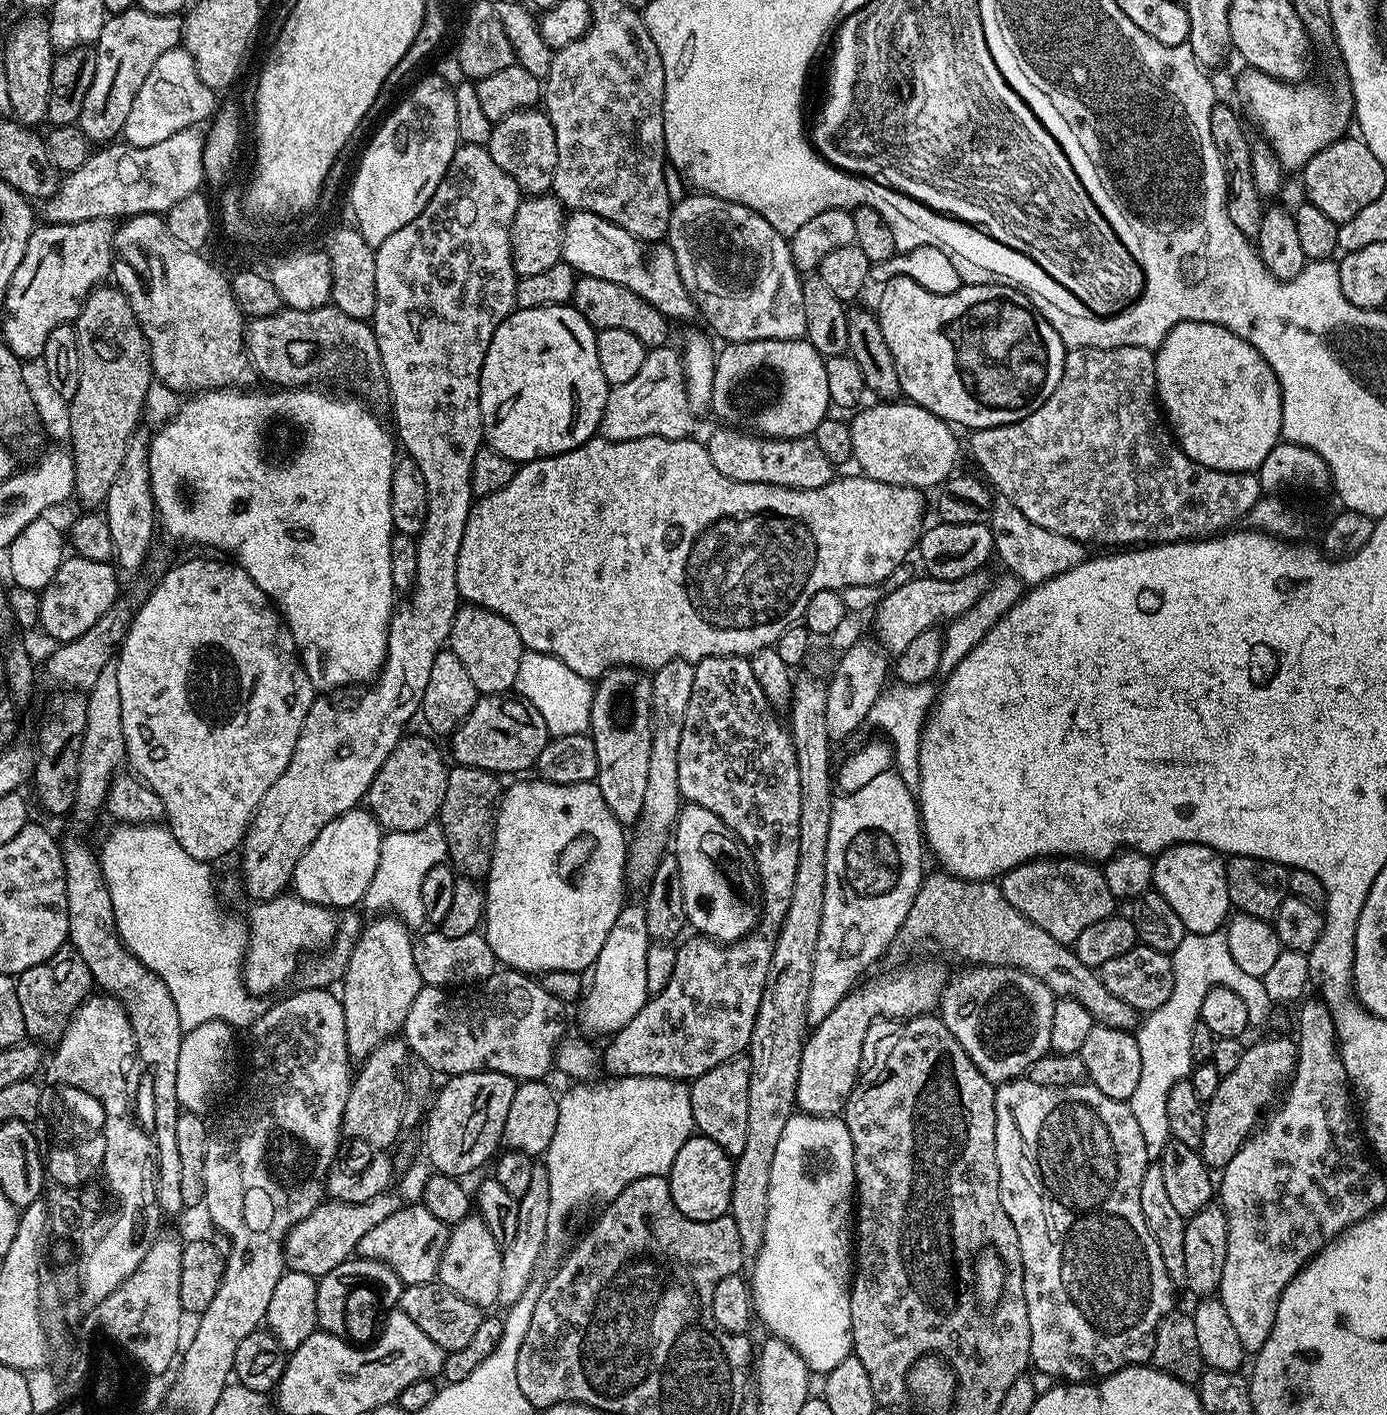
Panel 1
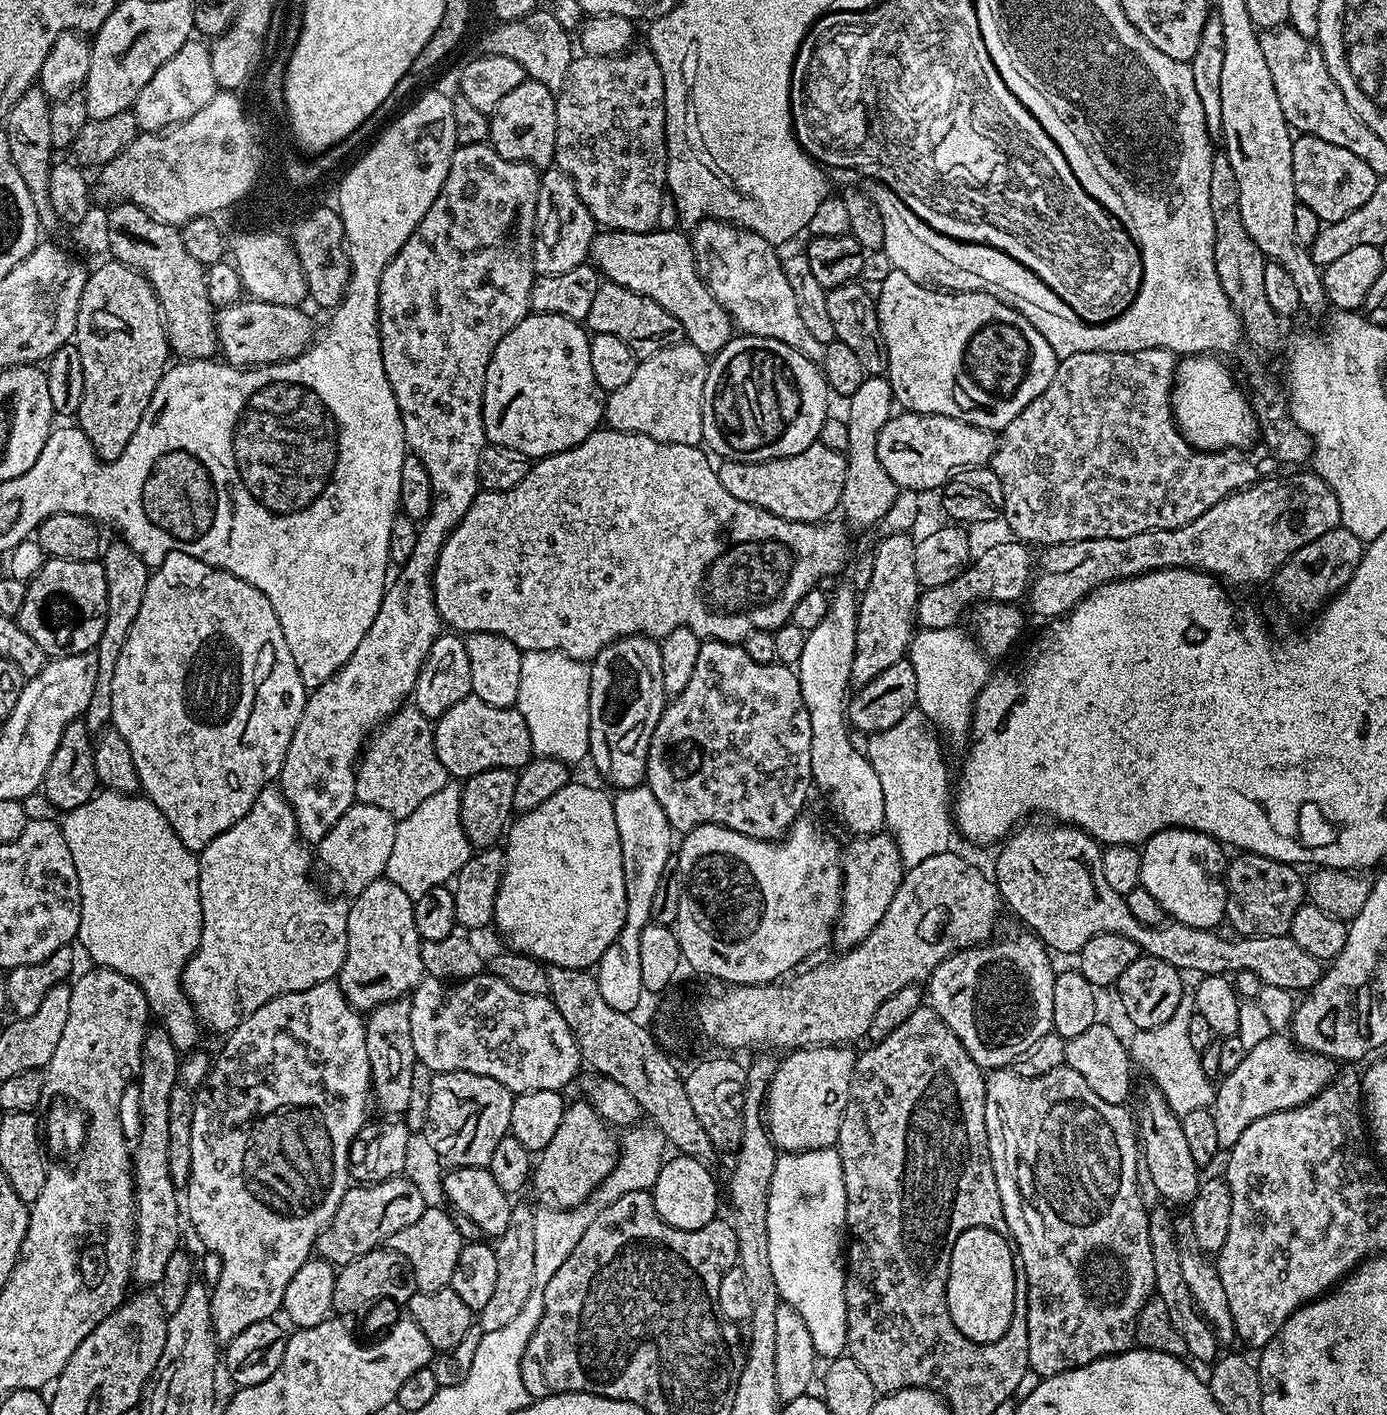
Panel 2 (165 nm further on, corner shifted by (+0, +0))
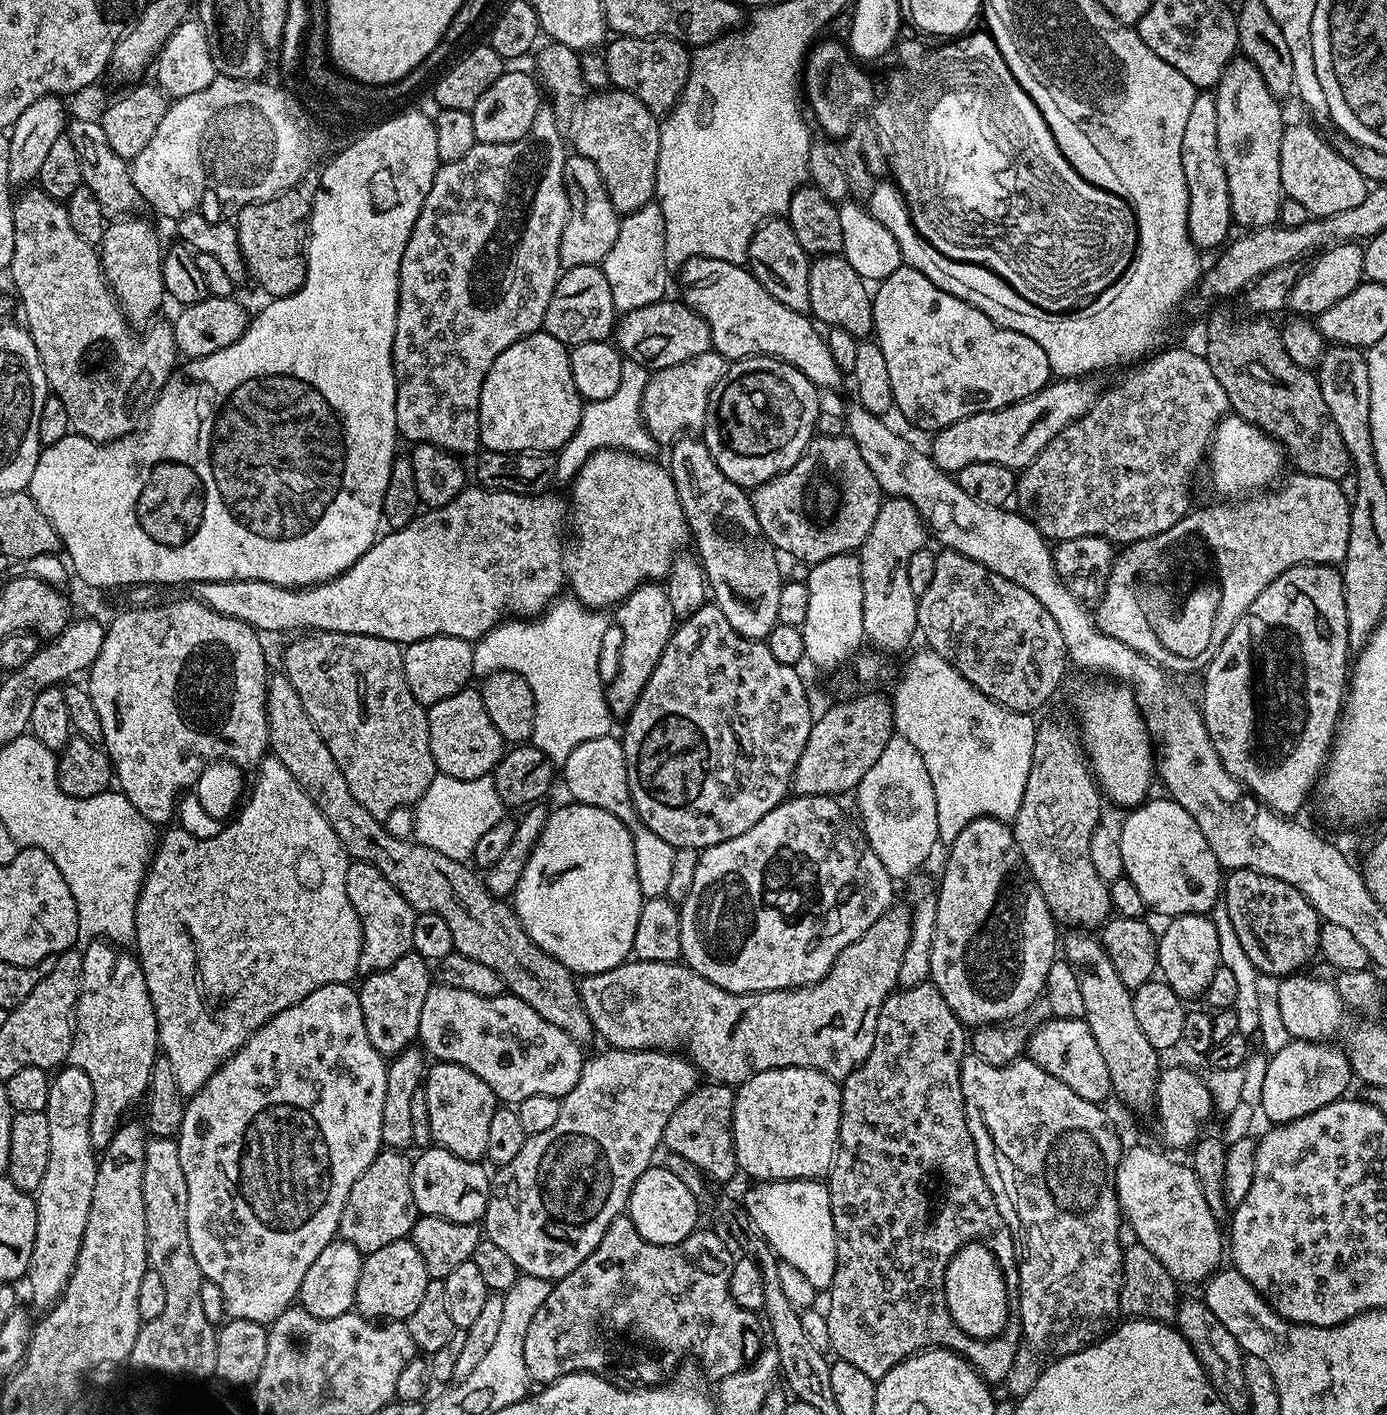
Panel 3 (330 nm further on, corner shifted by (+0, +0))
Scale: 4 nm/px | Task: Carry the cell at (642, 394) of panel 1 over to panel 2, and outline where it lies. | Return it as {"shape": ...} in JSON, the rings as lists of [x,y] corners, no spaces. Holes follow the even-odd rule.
{"shape":[[[690,343],[679,344],[658,350],[658,354],[645,356],[639,361],[626,386],[607,393],[604,404],[604,420],[607,427],[617,428],[619,432],[637,432],[649,436],[659,444],[678,446],[697,446],[703,441],[702,434],[702,394],[708,377],[709,357],[702,354]]]}

